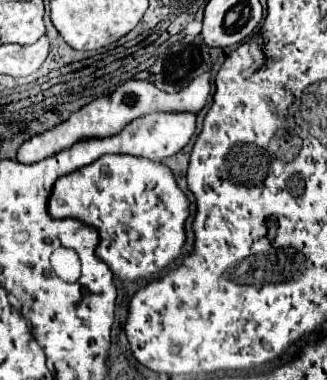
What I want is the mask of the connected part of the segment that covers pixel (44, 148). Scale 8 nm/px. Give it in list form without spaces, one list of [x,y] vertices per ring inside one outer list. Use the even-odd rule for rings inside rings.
[[[202,74],[198,76],[190,86],[186,86],[186,90],[180,90],[178,94],[166,94],[162,90],[158,90],[156,86],[152,86],[150,82],[142,82],[142,80],[128,80],[122,86],[118,86],[118,90],[106,98],[96,98],[90,104],[86,104],[84,108],[80,108],[78,112],[74,112],[68,120],[64,120],[62,124],[58,124],[52,130],[46,130],[42,134],[32,136],[30,140],[26,140],[20,148],[18,148],[18,156],[16,160],[20,164],[34,164],[38,160],[50,158],[66,148],[70,148],[74,142],[82,140],[82,138],[106,138],[106,136],[116,136],[120,134],[120,130],[130,124],[132,120],[152,114],[152,112],[192,112],[198,114],[206,102],[208,102],[208,94],[210,94],[210,74]]]

